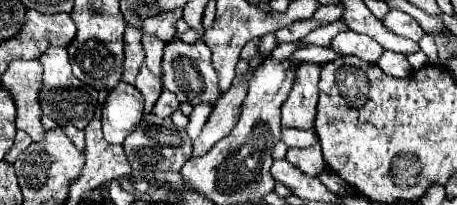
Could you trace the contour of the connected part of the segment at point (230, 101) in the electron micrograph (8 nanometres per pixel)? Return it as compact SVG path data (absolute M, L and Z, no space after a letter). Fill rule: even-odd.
M253 71L247 73L247 79L239 87L231 87L223 97L215 103L215 109L211 111L211 117L207 125L203 127L201 135L193 141L193 155L203 155L207 153L219 139L223 139L231 129L235 127L239 113L241 113L241 103L247 95L247 81L251 79Z

